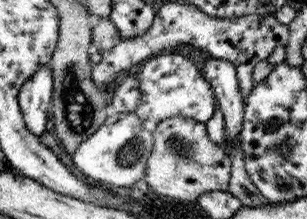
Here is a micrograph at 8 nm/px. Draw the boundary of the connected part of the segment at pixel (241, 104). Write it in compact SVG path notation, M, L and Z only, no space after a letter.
M209 56L202 73L208 79L217 101L220 101L224 115L225 146L227 154L233 157L235 141L239 141L243 128L247 102L247 97L242 95L238 85L236 66L231 61Z

